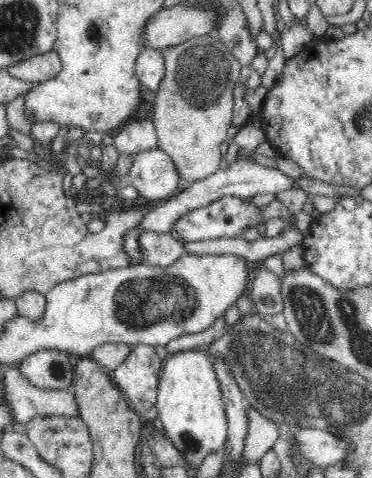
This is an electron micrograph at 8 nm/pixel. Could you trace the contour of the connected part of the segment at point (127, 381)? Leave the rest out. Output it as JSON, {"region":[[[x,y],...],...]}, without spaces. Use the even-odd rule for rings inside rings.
{"region":[[[145,344],[134,346],[116,369],[111,370],[111,377],[118,384],[125,399],[144,419],[157,419],[157,387],[160,368],[163,361],[156,354],[155,347]]]}

